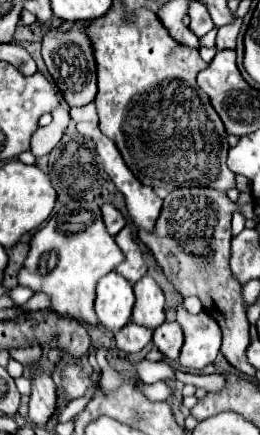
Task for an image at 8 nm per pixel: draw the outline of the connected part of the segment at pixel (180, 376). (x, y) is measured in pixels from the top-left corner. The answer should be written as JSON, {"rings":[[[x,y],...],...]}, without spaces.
{"rings":[[[177,372],[177,380],[181,380],[183,384],[193,384],[197,388],[205,388],[209,392],[219,390],[225,384],[223,374],[211,374],[211,376],[203,376],[203,374],[187,374],[187,372]]]}

